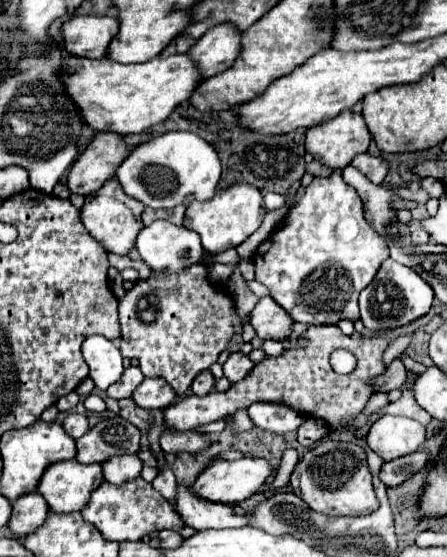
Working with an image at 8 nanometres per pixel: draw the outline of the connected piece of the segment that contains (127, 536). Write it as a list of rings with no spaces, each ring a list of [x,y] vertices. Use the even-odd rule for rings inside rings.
[[[137,477],[135,481],[127,481],[123,485],[111,485],[103,481],[91,495],[87,509],[81,511],[83,519],[95,525],[107,541],[139,541],[145,535],[153,535],[163,529],[181,531],[185,523],[173,509],[173,505],[147,481]]]

